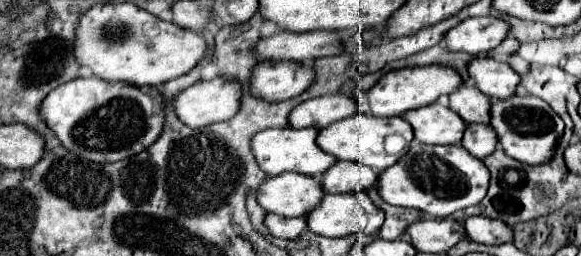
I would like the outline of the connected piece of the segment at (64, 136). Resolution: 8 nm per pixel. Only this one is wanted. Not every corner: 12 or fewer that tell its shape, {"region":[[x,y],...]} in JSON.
{"region":[[73,79],[41,103],[93,163],[145,151],[165,125],[155,87]]}

